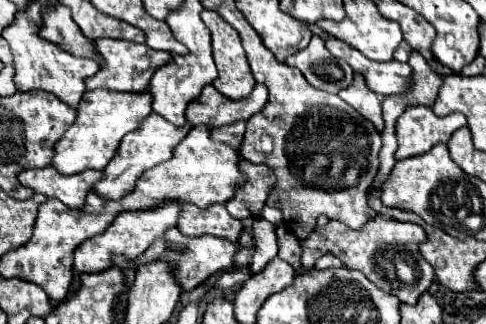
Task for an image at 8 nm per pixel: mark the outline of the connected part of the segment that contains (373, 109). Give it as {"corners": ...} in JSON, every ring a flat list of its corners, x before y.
{"corners":[[357,73,353,83,345,89,341,89,339,97,349,103,357,113,361,113,367,121,371,121,375,125,375,129,381,133,383,129,383,119,381,119,381,97,377,97,377,93,373,93,367,85,365,79]]}

